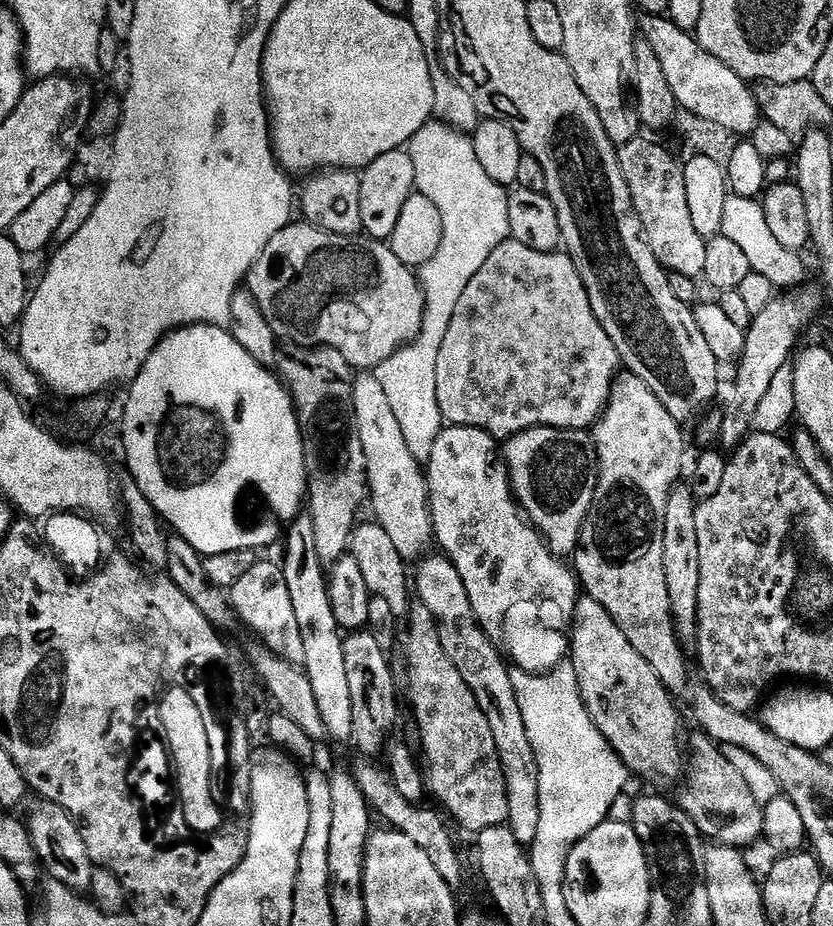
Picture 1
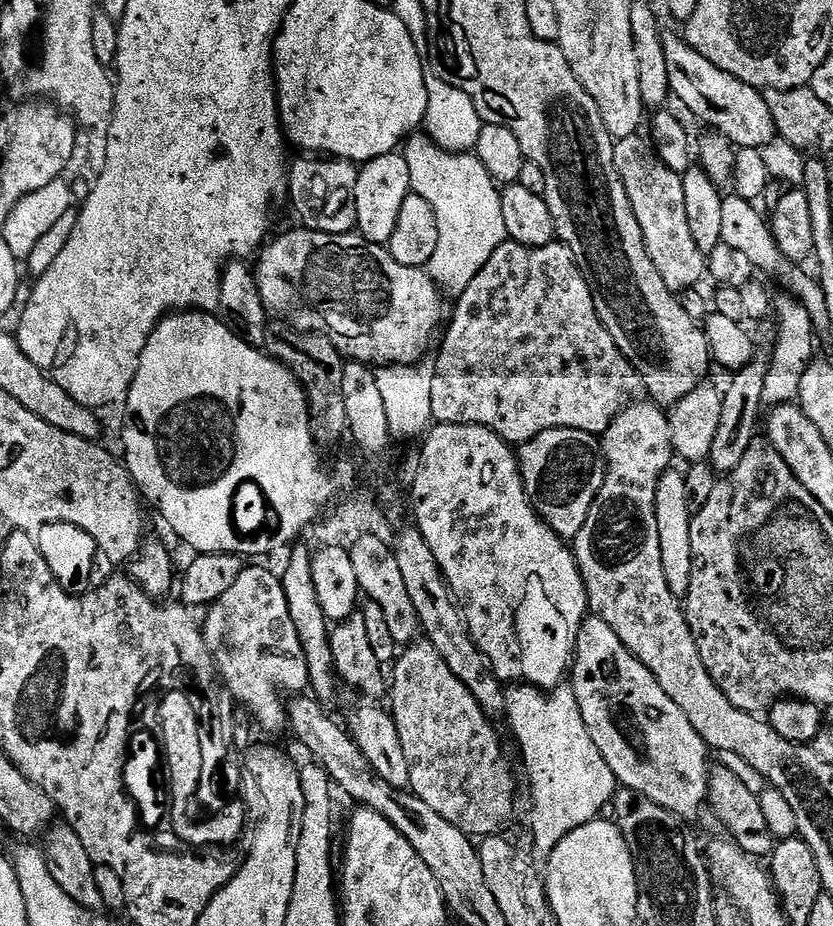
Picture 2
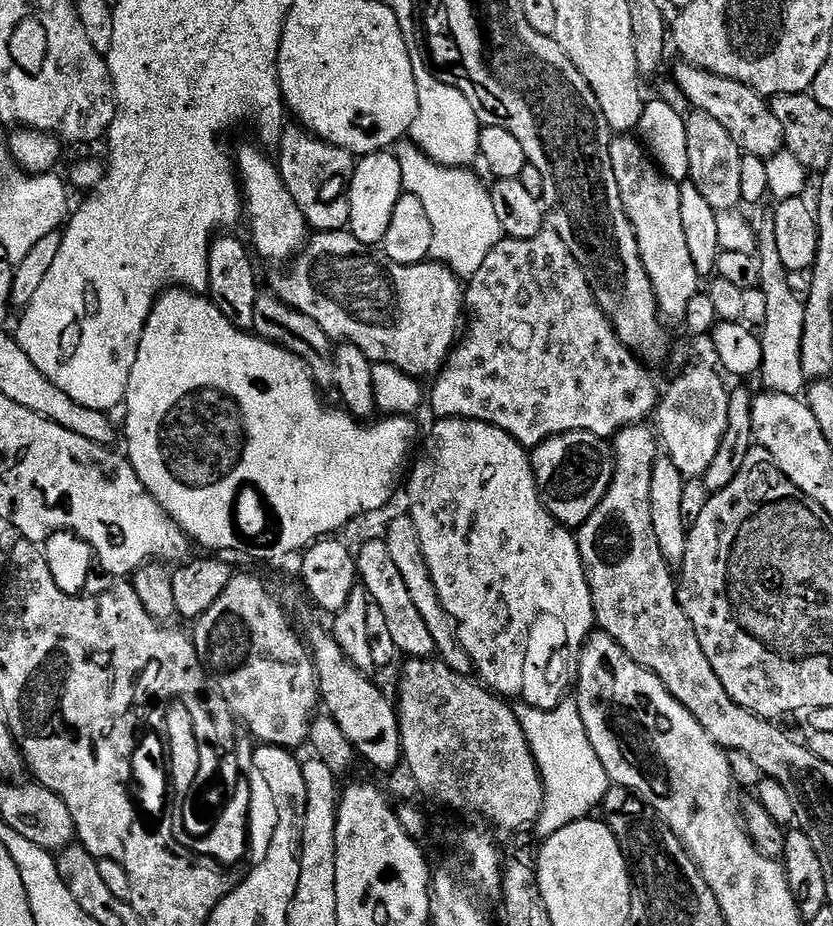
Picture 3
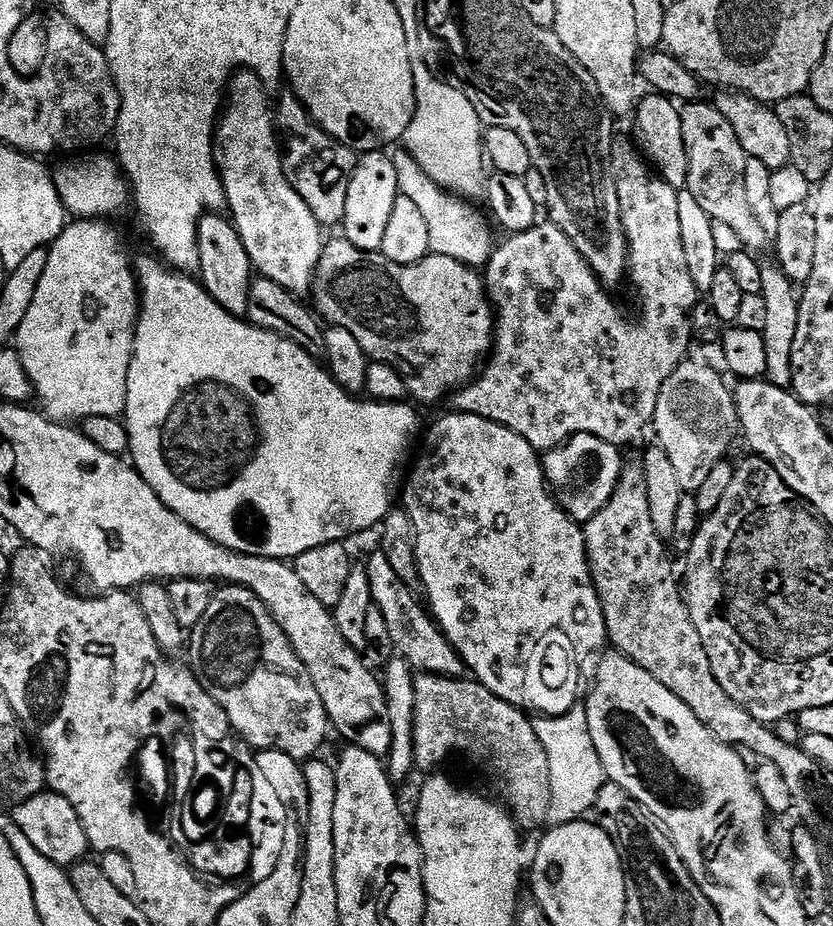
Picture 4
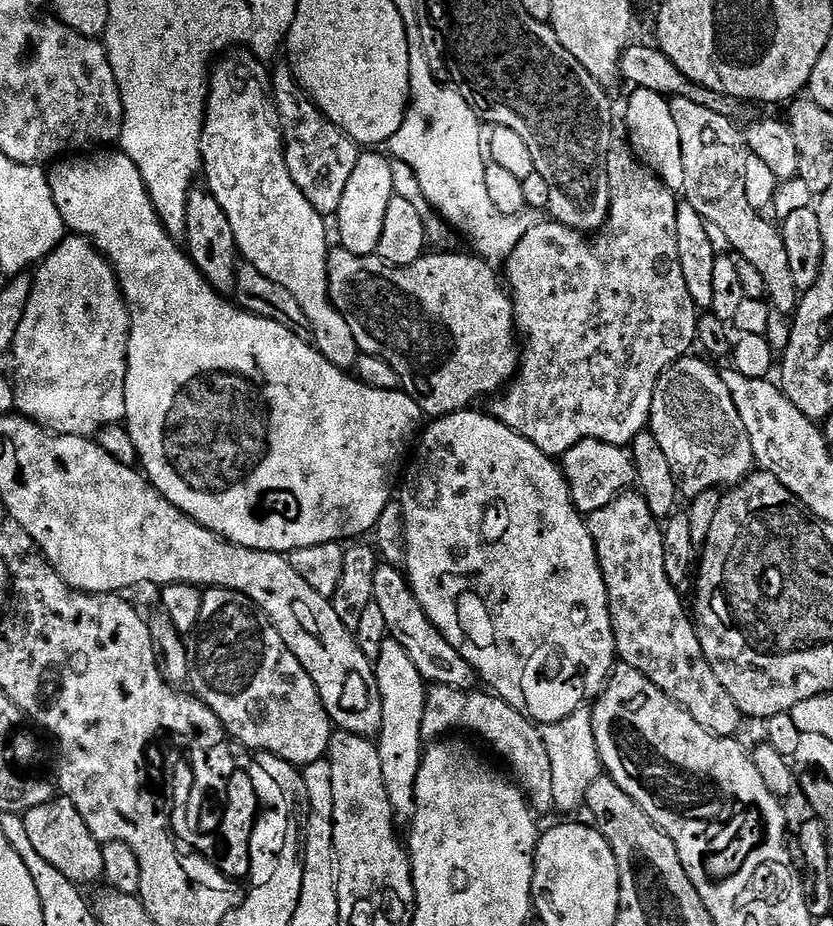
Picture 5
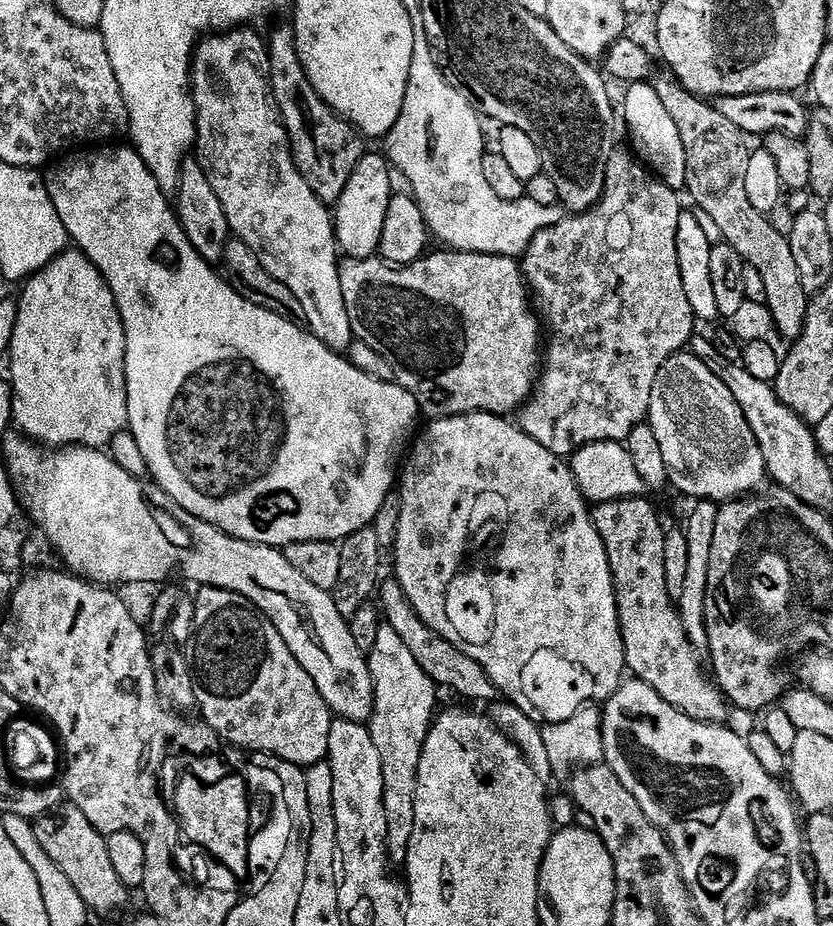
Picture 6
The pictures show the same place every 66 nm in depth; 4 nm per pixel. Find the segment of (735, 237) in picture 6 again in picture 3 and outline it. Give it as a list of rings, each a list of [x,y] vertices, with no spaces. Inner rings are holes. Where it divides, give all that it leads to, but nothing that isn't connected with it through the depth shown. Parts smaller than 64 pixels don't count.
[[[693,111],[687,117],[688,145],[690,146],[690,182],[710,202],[717,212],[730,212],[739,209],[742,204],[742,162],[745,153],[734,139],[710,114]]]

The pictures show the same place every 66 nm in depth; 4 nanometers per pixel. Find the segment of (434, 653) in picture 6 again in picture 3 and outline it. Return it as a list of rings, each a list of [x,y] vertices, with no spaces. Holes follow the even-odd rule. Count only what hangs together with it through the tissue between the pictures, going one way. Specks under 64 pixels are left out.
[[[382,538],[366,541],[360,552],[358,548],[355,558],[359,583],[368,591],[368,599],[383,611],[397,653],[408,658],[431,657],[436,652],[434,637],[430,635],[426,622],[422,622],[422,614],[418,614],[418,606],[414,606],[414,598],[410,598],[410,590],[406,590],[406,582],[402,582],[402,573],[392,561],[390,550],[386,550],[386,542]]]

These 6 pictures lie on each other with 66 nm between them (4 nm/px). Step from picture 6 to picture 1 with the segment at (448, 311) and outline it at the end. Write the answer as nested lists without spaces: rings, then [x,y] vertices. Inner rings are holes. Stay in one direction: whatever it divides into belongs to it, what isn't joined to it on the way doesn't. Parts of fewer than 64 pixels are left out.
[[[307,222],[288,224],[282,230],[278,230],[278,234],[274,234],[274,238],[270,238],[266,250],[262,250],[262,254],[258,254],[258,262],[254,262],[254,266],[246,277],[246,290],[258,304],[258,310],[262,310],[262,318],[266,318],[266,322],[270,322],[270,330],[274,330],[274,334],[281,341],[298,344],[302,348],[333,348],[342,354],[342,358],[346,358],[346,362],[353,369],[374,370],[405,344],[411,344],[412,339],[419,334],[424,317],[424,291],[420,289],[417,273],[407,264],[403,264],[398,258],[398,254],[394,254],[394,250],[387,243],[377,242],[371,238],[363,239],[355,240],[351,236],[323,232],[321,228],[316,228]]]

